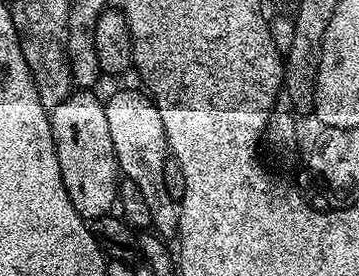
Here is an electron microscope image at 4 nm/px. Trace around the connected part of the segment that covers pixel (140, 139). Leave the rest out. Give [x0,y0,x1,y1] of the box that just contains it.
[104,89,181,240]

